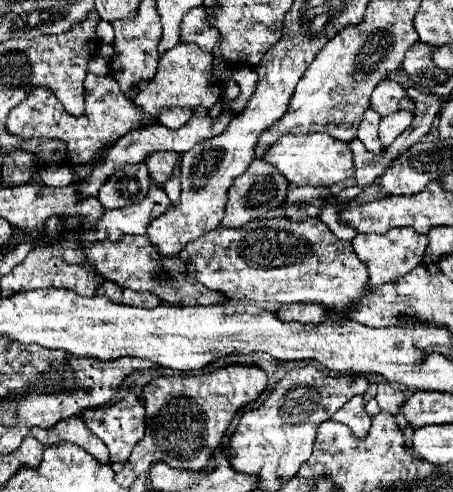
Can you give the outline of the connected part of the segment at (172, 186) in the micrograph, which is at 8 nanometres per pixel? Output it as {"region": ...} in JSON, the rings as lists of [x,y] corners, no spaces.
{"region":[[[175,164],[175,176],[171,176],[171,180],[167,180],[167,184],[163,184],[171,202],[179,200],[179,166],[181,164]]]}

